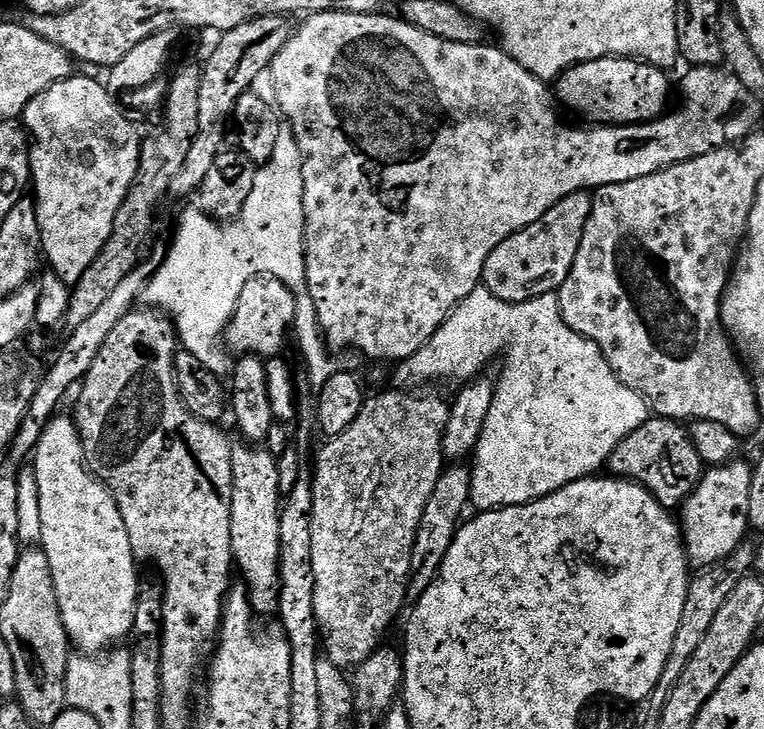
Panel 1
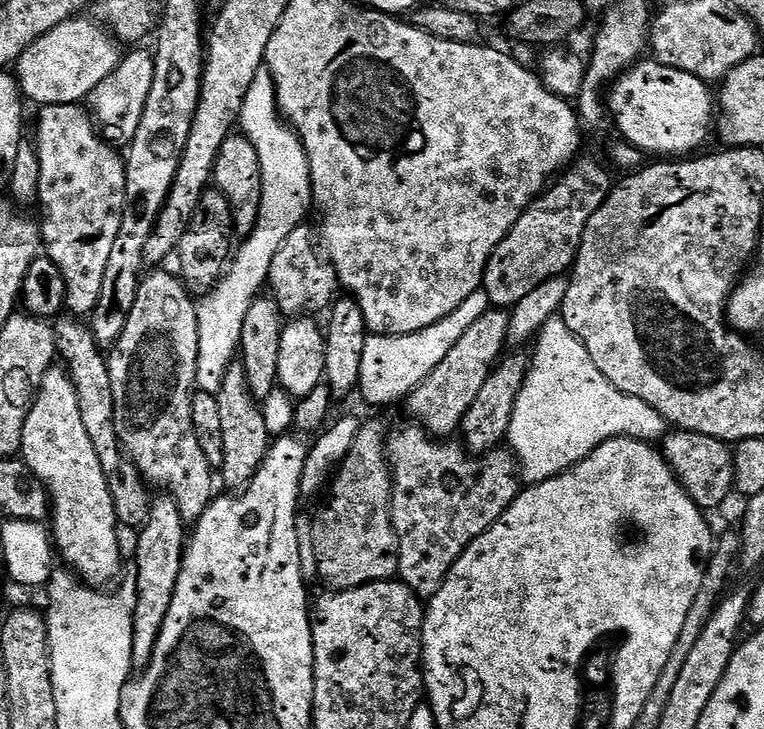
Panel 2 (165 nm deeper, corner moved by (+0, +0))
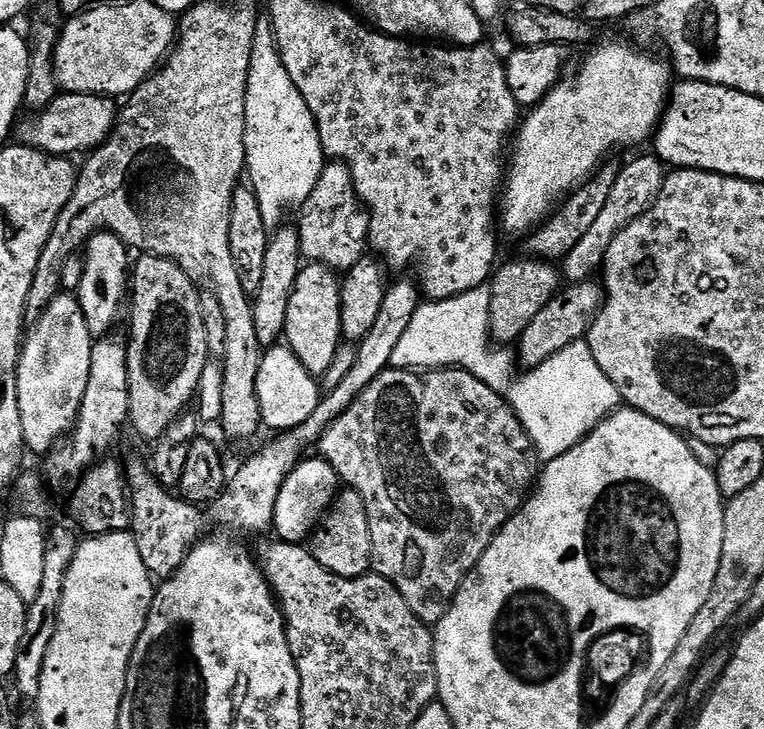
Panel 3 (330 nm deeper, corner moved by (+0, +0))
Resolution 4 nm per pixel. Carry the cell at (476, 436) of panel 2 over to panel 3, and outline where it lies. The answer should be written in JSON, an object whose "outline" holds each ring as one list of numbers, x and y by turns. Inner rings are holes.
{"outline":[[595,279,583,280,580,284,568,284,561,287,555,296,538,310,537,316,531,320,530,326,522,330,518,341,518,360,525,369,537,368,554,354,566,350,574,342,585,339,588,327,592,325,602,303,602,288]]}

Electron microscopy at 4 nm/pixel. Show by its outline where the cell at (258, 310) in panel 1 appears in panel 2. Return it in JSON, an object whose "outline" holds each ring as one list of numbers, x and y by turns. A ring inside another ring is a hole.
{"outline":[[307,223,290,230,286,242,278,246,274,262,270,262,267,287,272,288,271,299,276,301,280,311,288,318,299,318,305,314,316,314,319,308,327,309,337,299,338,281,332,265,318,247,318,236,308,229]]}

